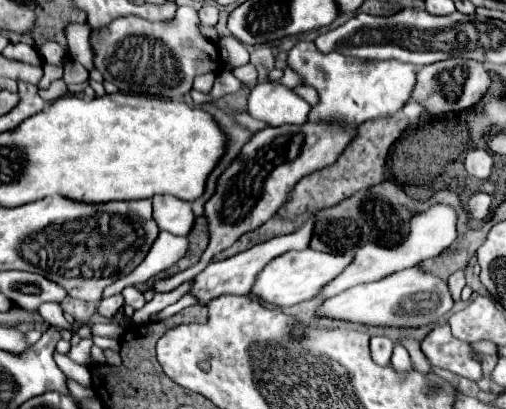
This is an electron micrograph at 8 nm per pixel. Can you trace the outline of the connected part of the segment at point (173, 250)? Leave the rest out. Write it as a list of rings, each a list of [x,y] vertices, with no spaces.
[[[160,232],[158,238],[156,238],[156,242],[154,242],[154,246],[150,248],[150,254],[142,260],[142,264],[138,264],[128,276],[122,276],[118,282],[110,284],[104,290],[104,296],[110,296],[110,294],[120,292],[124,286],[146,282],[148,278],[156,276],[164,268],[168,268],[174,262],[178,262],[178,258],[182,258],[186,254],[186,250],[188,250],[186,238],[172,236],[168,232]]]

